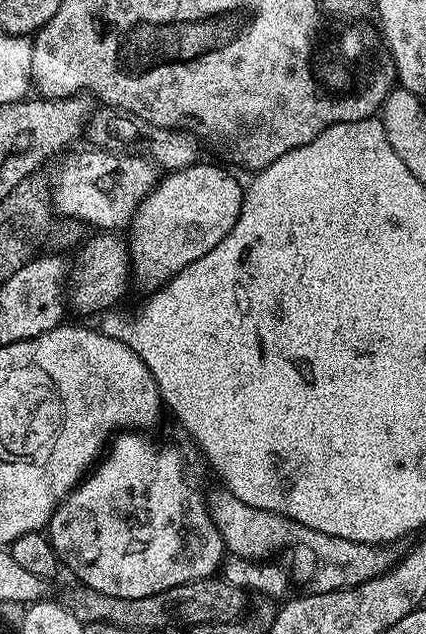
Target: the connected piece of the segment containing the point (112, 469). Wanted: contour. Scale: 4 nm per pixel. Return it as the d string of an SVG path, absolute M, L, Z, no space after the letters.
M124 430L115 437L116 441L112 445L107 445L102 459L81 479L80 483L61 500L60 505L54 510L54 514L48 520L46 535L52 542L52 549L56 551L59 563L64 564L76 575L75 579L86 588L93 588L107 596L114 598L146 598L150 594L158 594L162 590L170 590L174 586L182 586L186 582L195 580L206 580L217 575L220 563L226 557L226 545L224 536L220 533L220 528L210 511L209 501L203 496L194 485L188 481L188 476L184 473L184 460L180 457L180 452L176 448L171 448L168 444L159 444L156 440L151 440L148 434L141 434L136 430Z

